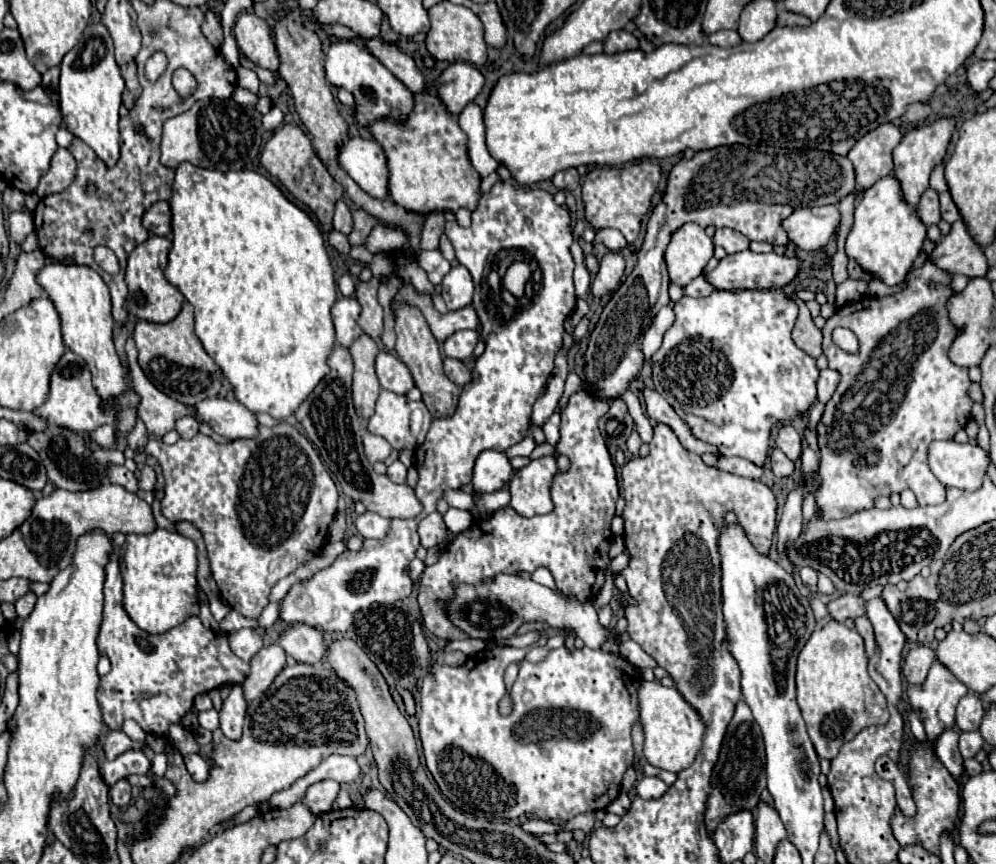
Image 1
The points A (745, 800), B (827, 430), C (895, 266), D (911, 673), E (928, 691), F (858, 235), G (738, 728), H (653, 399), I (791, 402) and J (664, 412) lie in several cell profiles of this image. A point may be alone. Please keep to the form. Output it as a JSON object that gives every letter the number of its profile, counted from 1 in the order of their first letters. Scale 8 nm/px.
{"A":1,"B":2,"C":3,"D":4,"E":5,"F":3,"G":1,"H":6,"I":7,"J":6}

